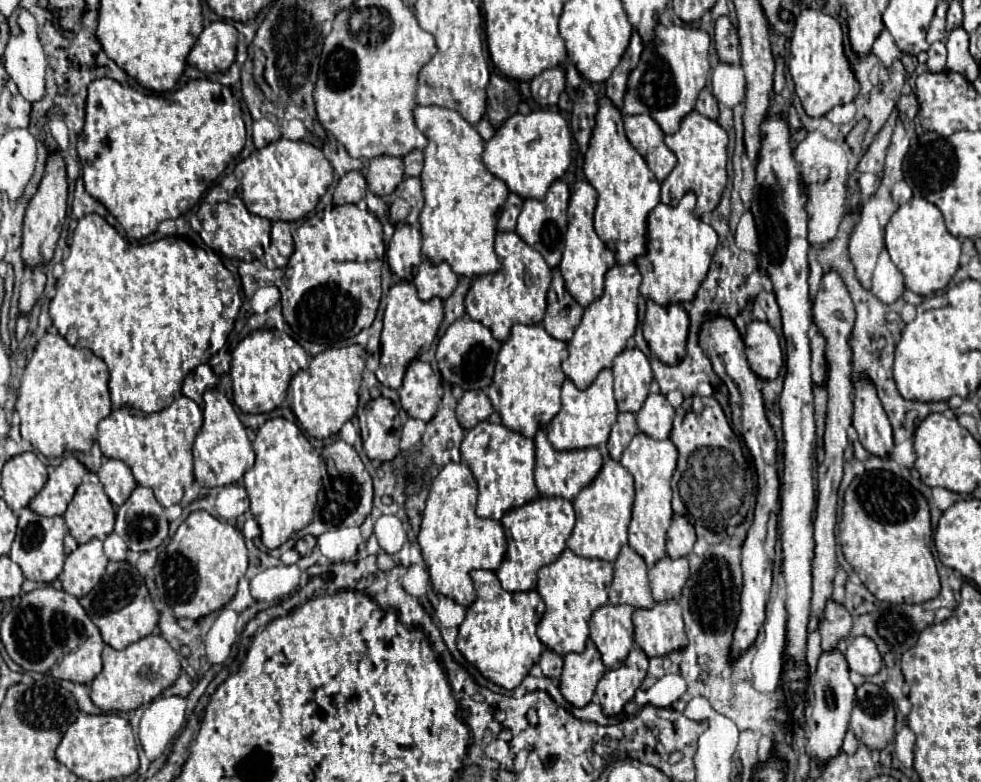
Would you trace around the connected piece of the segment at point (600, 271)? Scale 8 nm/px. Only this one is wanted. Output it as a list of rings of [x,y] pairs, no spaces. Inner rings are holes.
[[[580,180],[572,188],[572,196],[568,202],[568,232],[566,232],[566,250],[560,262],[560,272],[566,282],[566,290],[582,304],[588,306],[598,294],[602,294],[604,274],[610,266],[616,264],[616,254],[610,250],[594,230],[592,216],[596,206],[596,190],[586,180]]]

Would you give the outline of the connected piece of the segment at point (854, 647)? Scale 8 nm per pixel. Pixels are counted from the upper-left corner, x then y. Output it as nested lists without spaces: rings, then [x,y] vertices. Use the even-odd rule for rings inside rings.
[[[866,636],[852,638],[852,642],[848,644],[848,650],[846,650],[846,660],[848,660],[850,670],[854,670],[862,676],[872,676],[882,666],[882,656],[878,654],[874,640],[870,640]]]

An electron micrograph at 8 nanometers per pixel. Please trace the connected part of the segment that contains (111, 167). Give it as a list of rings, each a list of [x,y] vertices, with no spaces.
[[[98,78],[88,86],[86,124],[78,136],[78,156],[86,192],[108,208],[128,238],[140,240],[152,234],[162,220],[176,220],[188,212],[244,148],[244,140],[246,128],[240,102],[228,86],[200,78],[176,92],[148,94],[126,88],[112,78]]]

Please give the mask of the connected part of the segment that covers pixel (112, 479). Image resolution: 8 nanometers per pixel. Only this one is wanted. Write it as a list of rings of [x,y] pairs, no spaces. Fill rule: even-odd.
[[[108,460],[106,464],[102,464],[102,468],[98,470],[98,478],[100,478],[108,498],[116,506],[122,506],[122,502],[126,502],[126,498],[136,488],[132,470],[122,460]]]

